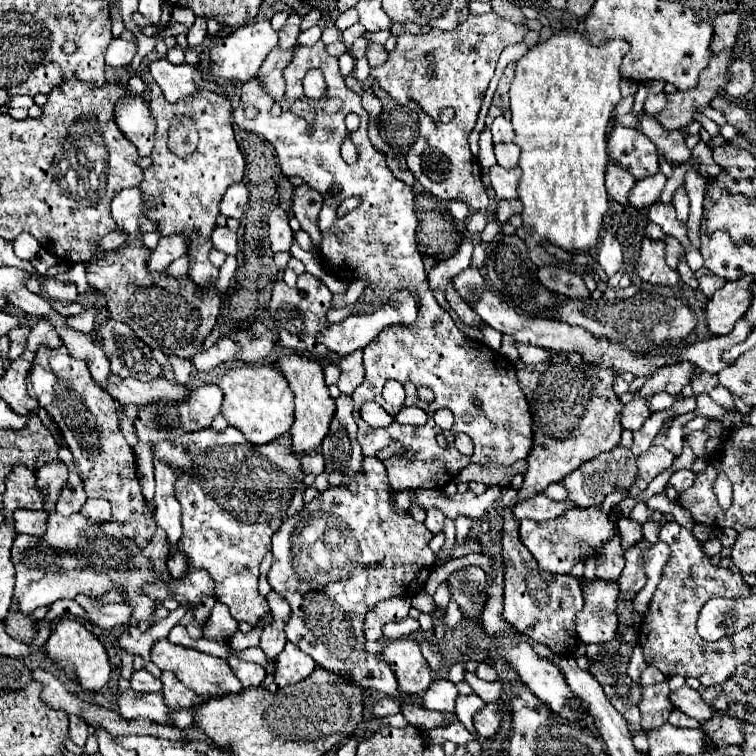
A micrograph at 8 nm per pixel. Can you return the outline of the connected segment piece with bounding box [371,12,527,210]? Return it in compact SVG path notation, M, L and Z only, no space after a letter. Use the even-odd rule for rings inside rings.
M495 12L481 14L481 16L469 14L467 20L451 32L431 30L425 36L401 34L397 38L397 48L393 52L389 52L387 62L383 66L371 70L371 76L381 82L381 88L393 100L397 100L399 104L403 104L419 114L419 132L421 134L407 154L407 166L413 172L413 176L423 184L423 188L427 192L431 192L433 196L443 198L443 200L461 200L473 210L485 210L489 206L489 198L487 198L487 192L485 192L483 182L481 182L481 166L469 150L467 136L471 134L471 130L477 122L477 112L481 108L481 100L483 100L483 94L489 86L489 80L493 78L499 54L509 44L523 42L525 34L527 32L525 32L523 24L513 24L513 22L497 16ZM449 106L455 110L455 118L449 124L443 124L439 120L439 110L449 108Z

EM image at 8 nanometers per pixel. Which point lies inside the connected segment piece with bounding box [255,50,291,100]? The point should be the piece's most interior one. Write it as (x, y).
(270, 74)

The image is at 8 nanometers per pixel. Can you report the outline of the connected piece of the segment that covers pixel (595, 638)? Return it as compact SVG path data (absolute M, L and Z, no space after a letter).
M579 578L585 606L575 616L575 630L585 644L601 644L611 640L617 630L617 598L619 584L605 580Z

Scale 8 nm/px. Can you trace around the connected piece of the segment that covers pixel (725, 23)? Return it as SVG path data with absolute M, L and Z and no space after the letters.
M735 12L715 16L711 20L713 24L713 40L711 40L711 52L721 52L725 48L731 48L737 40L741 18Z

